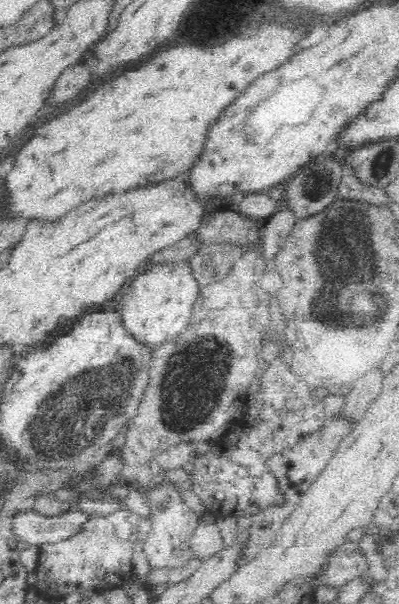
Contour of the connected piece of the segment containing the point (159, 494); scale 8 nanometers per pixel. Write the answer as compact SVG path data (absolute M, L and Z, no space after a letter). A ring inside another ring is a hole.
M169 480L161 482L154 489L143 489L148 492L148 504L151 508L151 519L149 525L141 529L140 535L143 538L143 547L148 557L149 565L152 567L184 567L191 560L195 559L191 550L191 536L195 528L199 527L200 507L192 507L180 497L179 489L172 485Z

